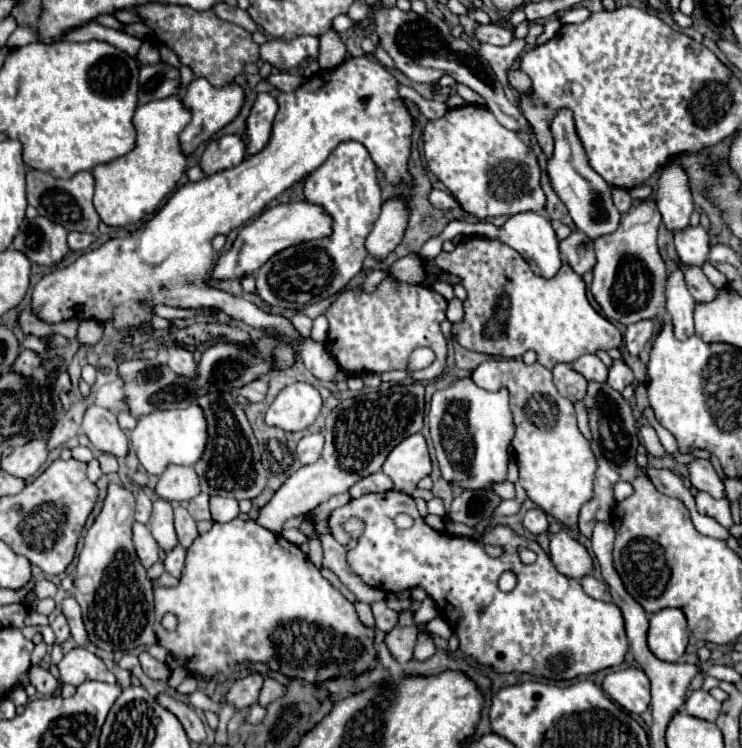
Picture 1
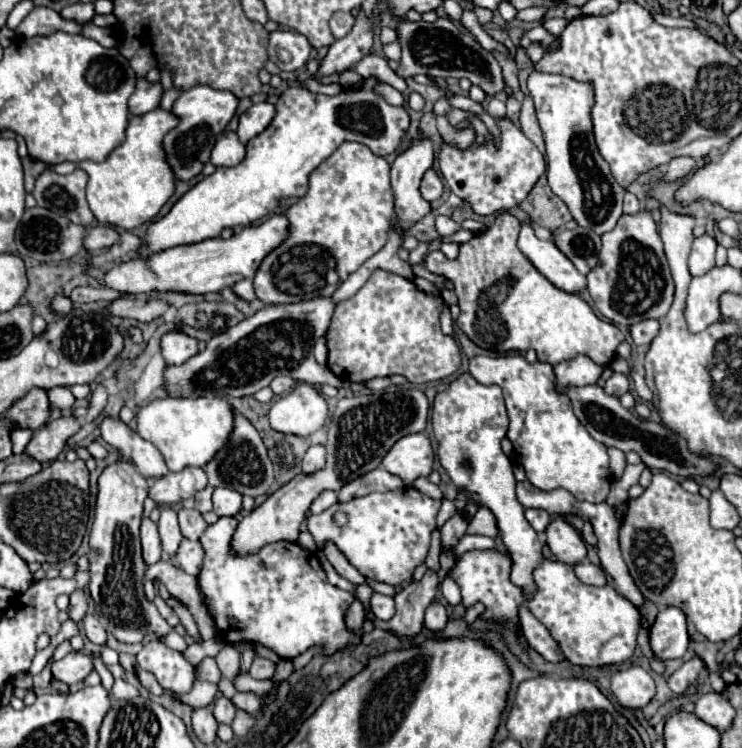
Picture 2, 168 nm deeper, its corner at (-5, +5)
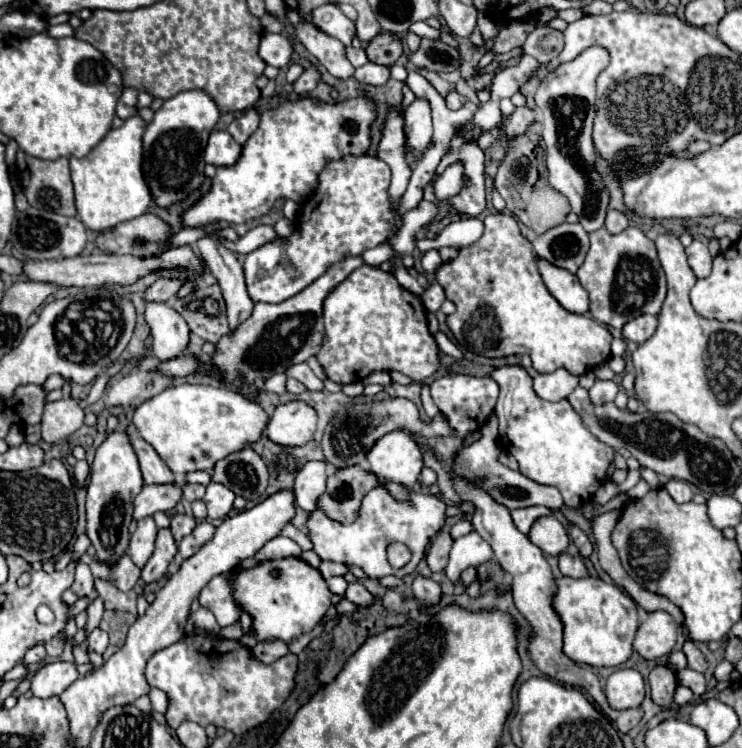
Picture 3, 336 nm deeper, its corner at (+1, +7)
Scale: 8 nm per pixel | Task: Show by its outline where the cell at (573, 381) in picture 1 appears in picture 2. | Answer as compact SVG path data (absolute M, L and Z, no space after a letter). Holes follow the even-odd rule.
M598 384L568 386L566 394L568 394L568 398L570 398L572 406L574 406L574 414L578 416L582 426L590 432L590 436L594 440L602 442L604 446L614 446L614 448L618 448L622 452L636 450L640 454L642 462L648 468L668 470L668 472L672 472L676 476L684 476L684 478L714 472L714 464L708 458L692 454L688 450L684 438L680 438L676 432L672 432L664 424L654 424L650 420L640 420L628 408L624 408L618 398L606 394L604 388L600 388Z

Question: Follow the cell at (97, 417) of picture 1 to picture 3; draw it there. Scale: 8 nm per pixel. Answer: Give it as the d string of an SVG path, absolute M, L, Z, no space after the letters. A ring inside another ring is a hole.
M132 438L132 446L140 460L140 470L144 476L144 484L172 484L176 482L174 472L162 462L156 450L142 438Z

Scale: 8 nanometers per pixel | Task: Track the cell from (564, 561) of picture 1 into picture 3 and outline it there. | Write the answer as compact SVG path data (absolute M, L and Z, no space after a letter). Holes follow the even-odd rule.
M542 516L540 520L536 520L530 528L528 538L544 554L550 554L550 556L558 556L568 548L568 534L554 516Z

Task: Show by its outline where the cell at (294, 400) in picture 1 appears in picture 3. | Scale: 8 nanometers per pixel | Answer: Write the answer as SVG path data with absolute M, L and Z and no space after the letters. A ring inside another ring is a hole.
M288 402L276 406L266 436L280 446L304 446L316 432L316 412L304 402Z

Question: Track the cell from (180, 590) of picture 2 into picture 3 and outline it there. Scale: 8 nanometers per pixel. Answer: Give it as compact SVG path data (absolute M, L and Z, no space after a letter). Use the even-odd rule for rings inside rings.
M124 554L116 564L100 564L100 560L94 558L90 562L90 570L98 580L110 582L112 586L116 586L122 592L132 590L136 580L140 578L140 568L134 566L134 562L130 560L128 554Z

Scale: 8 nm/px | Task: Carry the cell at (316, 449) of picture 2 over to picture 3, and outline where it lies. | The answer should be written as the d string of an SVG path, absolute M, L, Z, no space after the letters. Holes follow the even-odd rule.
M308 462L296 474L296 482L294 482L296 506L300 506L306 512L314 512L316 500L324 494L324 488L326 488L326 464Z

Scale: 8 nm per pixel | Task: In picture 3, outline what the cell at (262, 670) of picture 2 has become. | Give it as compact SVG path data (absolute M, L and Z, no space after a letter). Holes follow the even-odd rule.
M272 640L272 642L258 642L254 648L252 648L252 654L264 662L264 664L270 664L282 656L288 654L288 644L284 644L282 640Z

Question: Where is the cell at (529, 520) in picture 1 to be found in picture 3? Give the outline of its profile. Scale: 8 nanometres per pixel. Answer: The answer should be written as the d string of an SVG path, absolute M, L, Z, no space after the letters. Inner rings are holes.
M538 506L518 508L518 510L514 510L514 524L516 524L516 528L518 528L522 534L528 534L530 526L534 524L534 520L536 520L538 516L544 516L544 514L550 514L548 508L538 508Z

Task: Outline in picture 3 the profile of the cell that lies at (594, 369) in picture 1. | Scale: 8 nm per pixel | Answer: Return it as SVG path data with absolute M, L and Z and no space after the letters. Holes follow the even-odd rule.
M556 370L552 374L536 374L534 376L534 392L542 400L560 402L578 386L578 378L566 370Z

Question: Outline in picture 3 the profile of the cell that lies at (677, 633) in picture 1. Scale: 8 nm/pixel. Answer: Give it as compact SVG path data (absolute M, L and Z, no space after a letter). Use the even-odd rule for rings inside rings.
M662 610L650 612L636 632L634 650L646 660L662 658L672 652L676 636L678 636L678 626L668 612Z

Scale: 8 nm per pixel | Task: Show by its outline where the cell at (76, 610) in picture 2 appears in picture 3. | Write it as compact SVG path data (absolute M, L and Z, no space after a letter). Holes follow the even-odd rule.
M80 562L80 564L76 566L76 580L74 580L74 584L72 584L72 590L74 590L80 598L92 594L92 590L94 590L94 576L92 576L88 564Z

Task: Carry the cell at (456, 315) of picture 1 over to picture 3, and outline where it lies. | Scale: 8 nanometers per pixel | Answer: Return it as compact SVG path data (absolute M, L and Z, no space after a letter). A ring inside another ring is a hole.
M434 282L434 284L424 292L424 296L422 296L422 302L424 302L424 306L426 306L430 312L436 312L436 310L442 306L444 300L446 300L444 288L442 288L438 282Z

